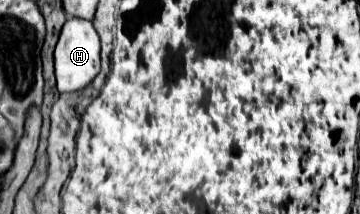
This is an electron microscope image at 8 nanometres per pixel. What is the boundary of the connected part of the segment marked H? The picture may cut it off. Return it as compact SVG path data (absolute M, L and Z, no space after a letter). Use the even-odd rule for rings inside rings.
M70 17L60 33L56 51L56 81L58 81L58 91L60 93L72 93L78 89L84 89L100 71L100 37L96 29L92 27L90 21L84 21L80 17Z

